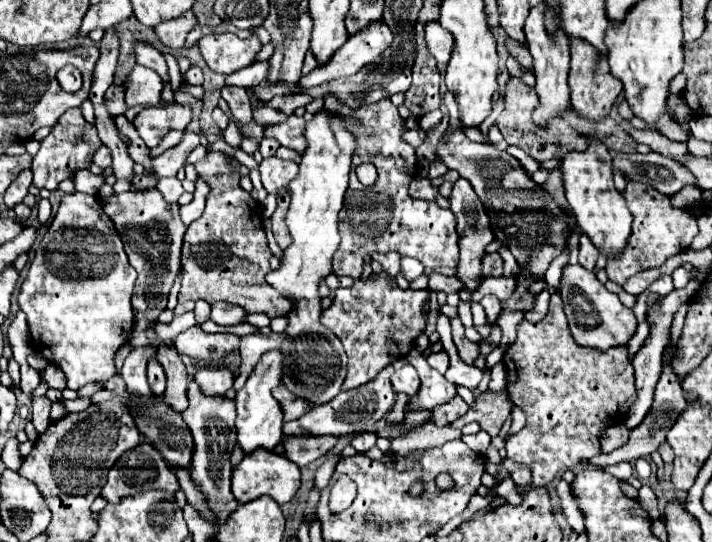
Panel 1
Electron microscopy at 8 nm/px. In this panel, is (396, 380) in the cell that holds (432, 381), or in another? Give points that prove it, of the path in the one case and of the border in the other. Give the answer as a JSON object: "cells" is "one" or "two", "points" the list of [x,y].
{"cells":"two","points":[[408,364],[411,364],[417,370],[417,373],[419,374],[421,380],[419,394],[417,396],[410,397]]}

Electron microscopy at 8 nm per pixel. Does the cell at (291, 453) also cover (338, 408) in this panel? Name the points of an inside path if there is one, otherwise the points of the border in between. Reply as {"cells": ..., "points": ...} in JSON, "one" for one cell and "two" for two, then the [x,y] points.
{"cells":"two","points":[[284,436],[338,436]]}

